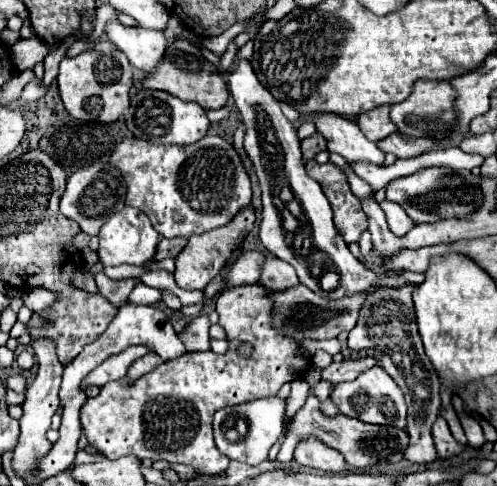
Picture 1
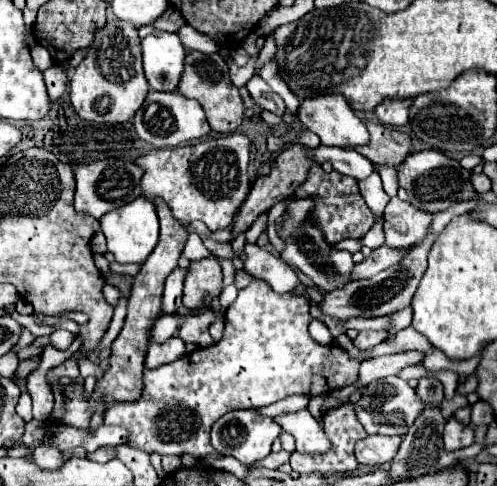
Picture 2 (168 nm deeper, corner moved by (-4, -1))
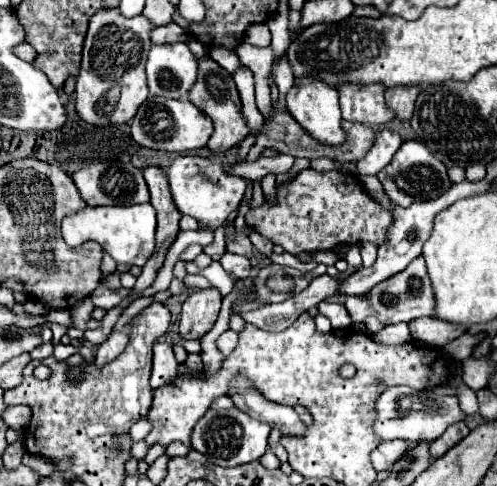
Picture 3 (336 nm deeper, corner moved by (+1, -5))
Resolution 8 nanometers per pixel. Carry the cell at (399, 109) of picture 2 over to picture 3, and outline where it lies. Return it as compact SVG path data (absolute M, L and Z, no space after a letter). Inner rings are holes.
M393 87L385 91L385 103L395 113L397 119L405 121L411 119L413 115L417 95L419 95L419 87L397 87L397 89Z

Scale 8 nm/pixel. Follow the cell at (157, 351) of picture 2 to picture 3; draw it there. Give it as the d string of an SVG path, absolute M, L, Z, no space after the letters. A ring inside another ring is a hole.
M155 343L153 345L153 371L151 371L151 387L161 387L175 379L179 369L179 361L175 359L173 347L169 343Z

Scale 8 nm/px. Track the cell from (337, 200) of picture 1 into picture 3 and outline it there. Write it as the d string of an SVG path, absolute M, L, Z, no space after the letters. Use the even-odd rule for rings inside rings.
M303 169L291 185L279 185L277 205L271 207L263 203L259 209L249 211L245 219L257 233L267 237L273 245L281 245L291 255L303 251L315 253L361 241L379 245L393 221L391 213L367 195L357 177L343 175L341 171L317 173L313 169Z

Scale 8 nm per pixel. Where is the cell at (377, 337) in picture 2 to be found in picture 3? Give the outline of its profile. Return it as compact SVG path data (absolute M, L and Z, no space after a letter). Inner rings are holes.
M399 323L399 325L385 325L381 331L377 333L369 333L369 337L381 345L403 345L403 343L411 343L411 335L409 335L409 327L407 323Z

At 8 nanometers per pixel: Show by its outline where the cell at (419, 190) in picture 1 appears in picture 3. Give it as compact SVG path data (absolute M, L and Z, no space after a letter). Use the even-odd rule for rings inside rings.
M415 139L405 141L395 153L395 157L391 159L391 163L385 169L381 169L377 177L383 183L385 193L401 207L409 207L411 203L419 203L419 201L437 199L439 195L449 191L453 185L447 175L447 167L435 155L431 155L425 145L421 145Z

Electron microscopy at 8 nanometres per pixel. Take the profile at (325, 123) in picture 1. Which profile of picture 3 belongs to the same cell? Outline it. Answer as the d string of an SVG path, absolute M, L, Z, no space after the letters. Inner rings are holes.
M295 83L287 93L287 109L315 141L323 145L341 145L347 141L347 133L341 127L343 117L339 109L339 93L325 83Z

